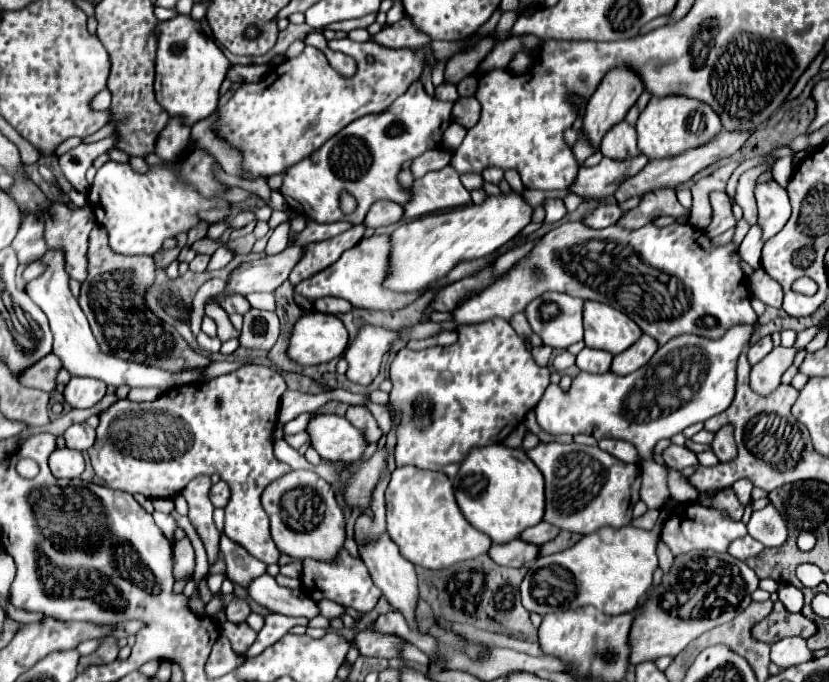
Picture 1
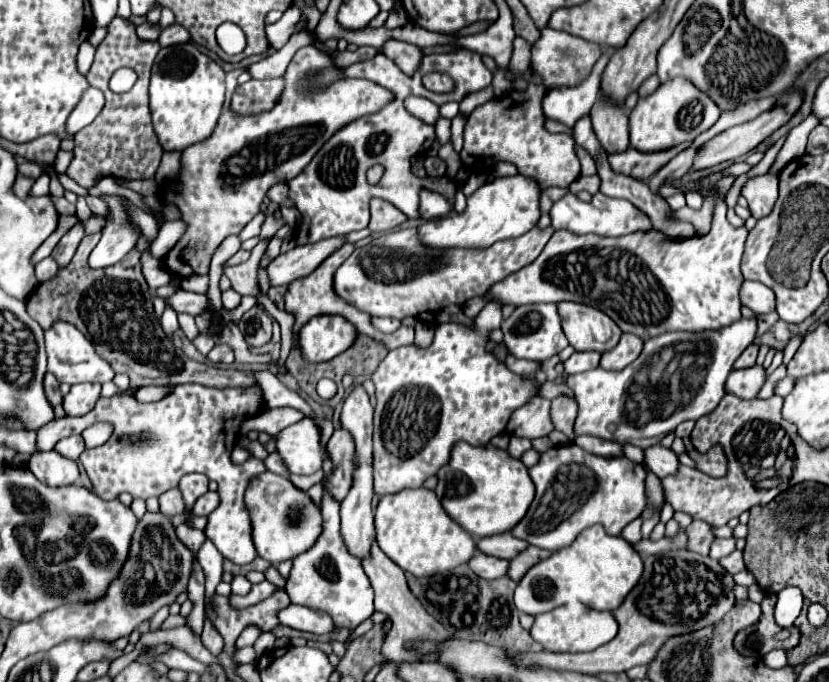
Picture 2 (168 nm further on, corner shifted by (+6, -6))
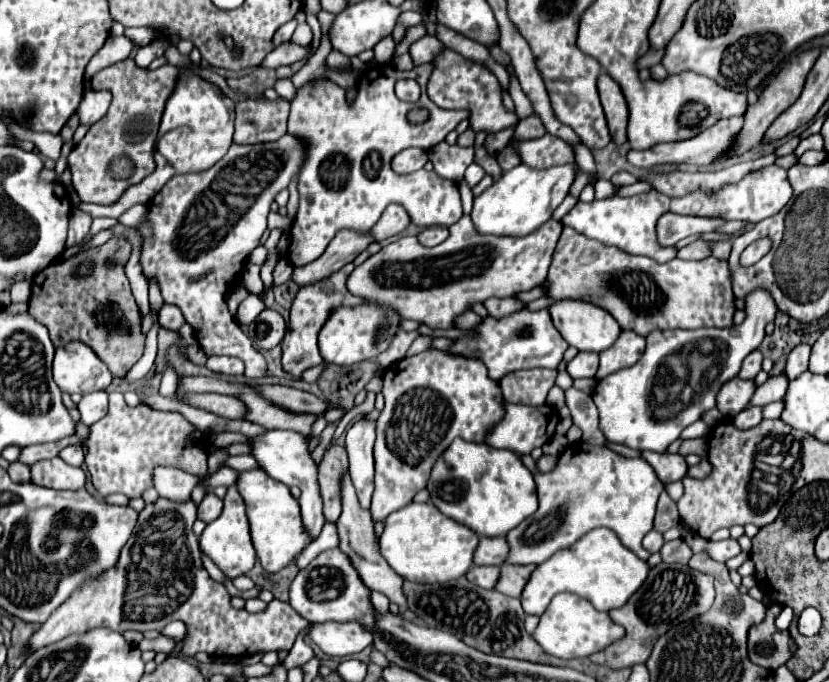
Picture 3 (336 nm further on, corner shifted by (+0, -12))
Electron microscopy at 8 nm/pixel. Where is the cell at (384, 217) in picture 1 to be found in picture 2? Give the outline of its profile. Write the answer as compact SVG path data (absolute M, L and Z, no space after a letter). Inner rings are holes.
M373 199L371 201L371 221L369 221L369 231L371 233L385 233L391 231L395 227L399 227L407 217L393 207L391 203L383 201L383 199Z

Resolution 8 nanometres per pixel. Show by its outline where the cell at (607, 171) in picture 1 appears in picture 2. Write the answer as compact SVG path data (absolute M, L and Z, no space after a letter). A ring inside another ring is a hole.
M683 143L679 147L661 151L661 153L639 153L637 149L629 147L623 153L609 155L609 165L615 173L647 181L655 171L659 171L665 163L669 163L679 151L683 151L689 143Z

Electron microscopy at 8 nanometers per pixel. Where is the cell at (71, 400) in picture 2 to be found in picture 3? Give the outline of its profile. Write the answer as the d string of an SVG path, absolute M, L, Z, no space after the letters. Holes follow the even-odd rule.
M97 391L97 393L85 395L81 399L81 403L77 405L79 413L81 413L81 423L93 425L99 419L103 419L103 415L107 415L107 403L109 401L107 401L107 393L105 391Z

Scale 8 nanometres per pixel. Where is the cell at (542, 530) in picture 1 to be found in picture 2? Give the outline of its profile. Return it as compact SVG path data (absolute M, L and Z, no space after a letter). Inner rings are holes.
M501 533L501 535L495 535L495 537L477 539L477 547L479 547L479 551L483 551L487 555L511 559L511 557L517 557L517 553L525 551L529 547L529 543L513 537L511 533Z

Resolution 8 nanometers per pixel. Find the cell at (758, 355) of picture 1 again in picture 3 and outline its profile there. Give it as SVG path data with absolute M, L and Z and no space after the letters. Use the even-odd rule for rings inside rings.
M753 351L751 355L747 355L747 359L743 361L743 367L739 371L739 377L741 379L755 379L755 375L761 371L761 361L763 361L761 351Z

